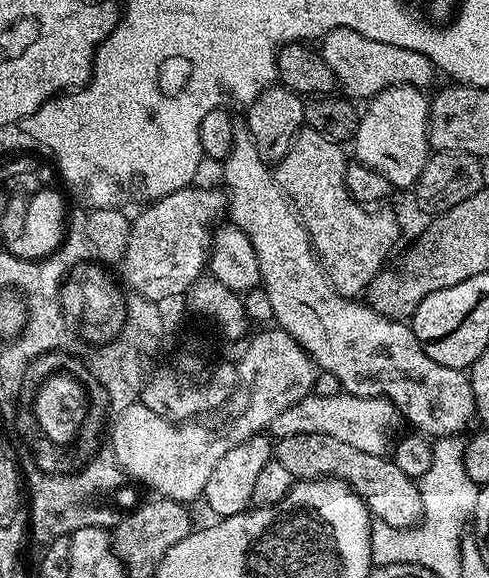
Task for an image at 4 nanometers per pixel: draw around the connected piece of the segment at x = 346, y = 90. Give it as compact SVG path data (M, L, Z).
M350 28L326 32L320 41L319 51L331 68L331 74L335 74L340 91L357 102L368 101L393 84L428 89L435 75L433 63L423 54L415 50L403 50L403 46L387 46L387 42L375 42L375 38L363 38L363 34Z

